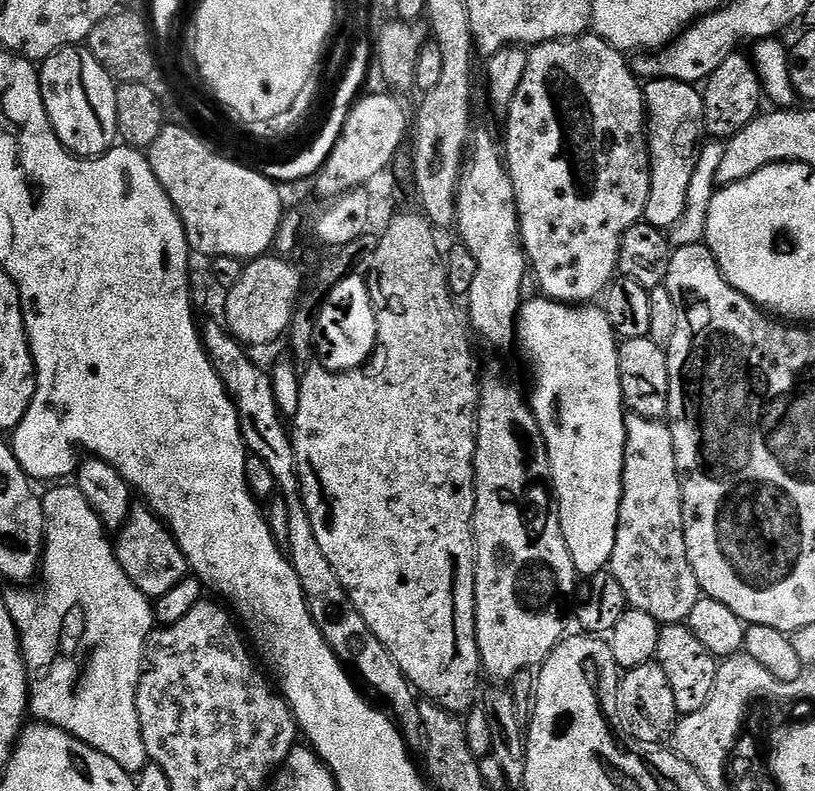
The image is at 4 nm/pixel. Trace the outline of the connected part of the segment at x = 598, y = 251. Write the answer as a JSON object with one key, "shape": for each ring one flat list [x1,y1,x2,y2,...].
{"shape":[[595,34,573,36,570,40,552,40,548,44,537,44,528,52,526,74,522,74,522,86,508,107,506,117,508,133,502,140,502,156,516,195,516,213,520,216,520,238,524,254,530,265,530,272,536,275,536,284,549,300,560,304,584,306,601,295,612,283,618,272,620,262,620,243,634,225,644,220,646,202,650,198,650,178,652,177,652,160,648,156,648,138,646,135,646,109,644,106,644,89,641,81,632,70,625,53,614,45,608,44]]}

